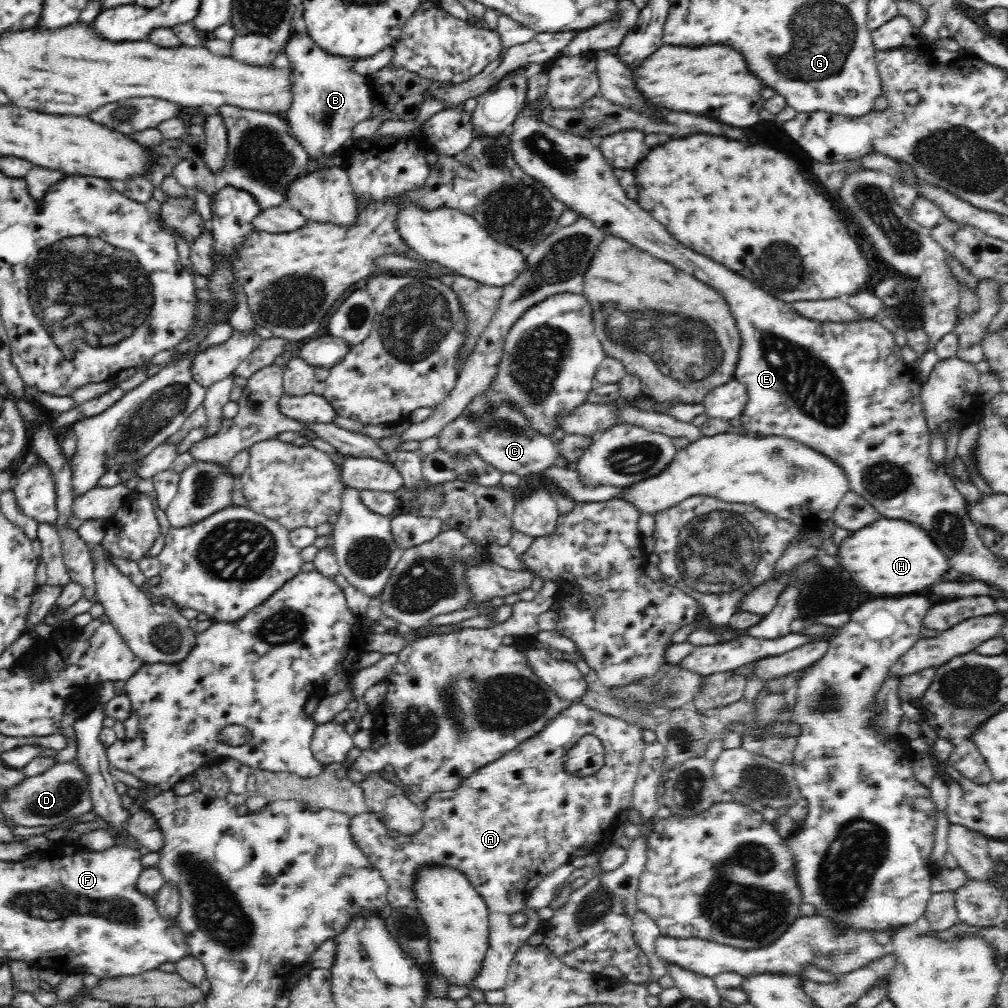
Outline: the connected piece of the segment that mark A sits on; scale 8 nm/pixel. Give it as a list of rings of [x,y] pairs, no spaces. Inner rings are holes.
[[[571,703],[568,708],[565,708],[559,715],[556,715],[554,719],[550,719],[547,722],[547,725],[544,727],[544,730],[538,732],[525,740],[523,743],[520,743],[520,746],[512,752],[508,752],[505,756],[502,756],[499,760],[493,761],[488,765],[485,765],[483,768],[476,770],[472,776],[468,776],[467,779],[464,779],[460,786],[456,790],[436,792],[431,794],[429,798],[424,802],[423,805],[423,824],[422,828],[416,834],[410,836],[398,835],[395,839],[388,837],[388,832],[390,831],[385,824],[382,824],[379,818],[372,812],[366,812],[355,817],[351,817],[350,820],[350,832],[352,833],[352,838],[356,841],[356,845],[362,849],[364,855],[370,859],[370,862],[381,872],[383,879],[388,885],[387,893],[387,903],[390,904],[392,908],[402,908],[403,906],[408,906],[412,902],[415,902],[416,892],[414,889],[414,874],[416,874],[416,868],[424,866],[424,864],[439,864],[440,866],[451,866],[460,872],[463,872],[467,879],[471,881],[472,886],[485,900],[485,904],[488,909],[488,920],[490,927],[488,928],[488,950],[486,950],[486,956],[484,956],[484,962],[482,962],[482,968],[478,972],[478,976],[470,982],[470,986],[451,986],[448,989],[448,997],[454,1000],[460,1000],[468,996],[468,993],[474,988],[480,988],[480,990],[502,990],[506,986],[506,980],[508,976],[508,968],[516,951],[524,945],[528,945],[528,940],[534,932],[538,932],[541,925],[541,919],[538,917],[536,910],[526,906],[527,900],[532,894],[532,891],[541,880],[544,880],[546,874],[550,874],[552,870],[556,870],[562,864],[568,864],[574,860],[574,858],[580,858],[580,856],[586,856],[586,854],[599,853],[604,845],[610,844],[612,842],[611,832],[616,828],[621,822],[617,819],[616,812],[621,810],[627,810],[632,808],[632,798],[633,790],[636,784],[636,779],[638,778],[640,771],[640,764],[643,760],[643,752],[646,748],[646,743],[642,739],[642,727],[637,724],[630,724],[628,721],[616,718],[615,716],[610,716],[604,714],[603,712],[594,710],[593,708],[584,706],[580,703]],[[588,734],[593,734],[598,740],[602,743],[604,747],[604,767],[593,774],[593,776],[588,777],[576,777],[574,775],[568,774],[568,771],[565,771],[564,767],[564,756],[575,746],[575,744]],[[514,912],[524,912],[528,916],[528,924],[524,928],[520,928],[518,924],[512,924],[510,916]]]

